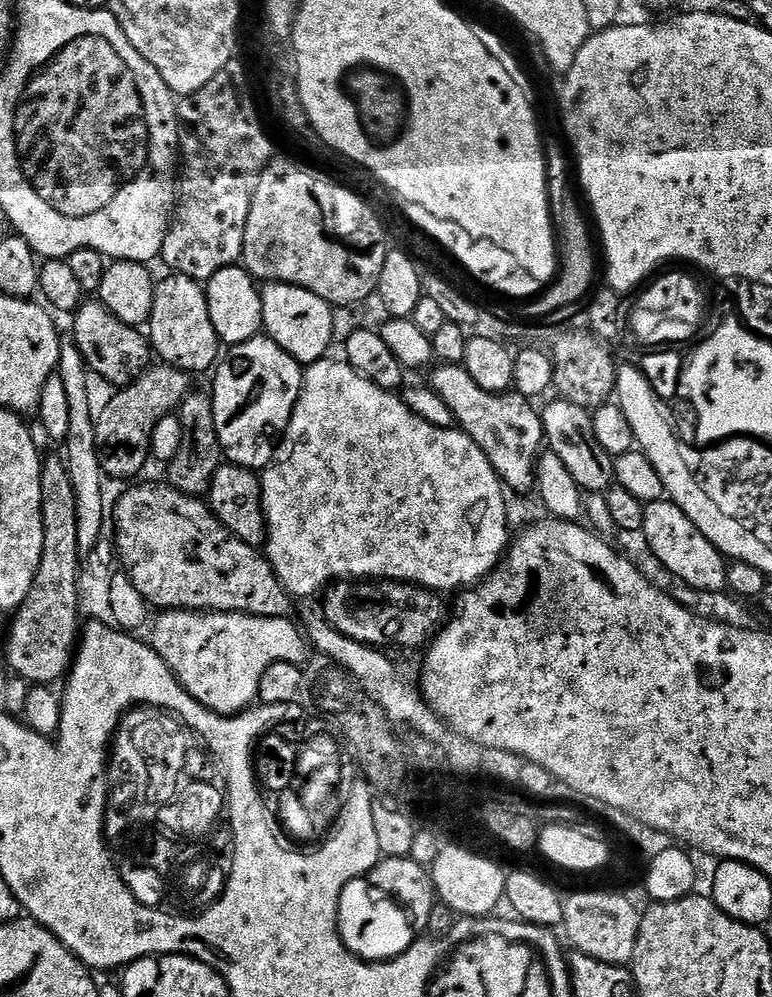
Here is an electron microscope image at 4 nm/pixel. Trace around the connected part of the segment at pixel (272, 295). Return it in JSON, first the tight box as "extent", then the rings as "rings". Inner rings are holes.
{"extent":[262,282,333,366],"rings":[[[272,282],[262,292],[264,301],[263,331],[286,354],[293,356],[299,364],[307,366],[325,359],[329,355],[328,347],[333,347],[332,310],[333,305],[322,298],[310,294],[310,290],[302,290],[293,284]]]}

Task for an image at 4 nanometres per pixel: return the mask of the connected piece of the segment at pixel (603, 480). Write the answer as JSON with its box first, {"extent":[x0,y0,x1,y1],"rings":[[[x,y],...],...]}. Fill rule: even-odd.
{"extent":[540,398,614,494],"rings":[[[555,398],[540,412],[540,421],[544,423],[544,439],[547,447],[562,460],[578,488],[588,494],[603,494],[612,487],[612,461],[614,456],[600,444],[595,436],[593,419],[585,409],[574,402]]]}

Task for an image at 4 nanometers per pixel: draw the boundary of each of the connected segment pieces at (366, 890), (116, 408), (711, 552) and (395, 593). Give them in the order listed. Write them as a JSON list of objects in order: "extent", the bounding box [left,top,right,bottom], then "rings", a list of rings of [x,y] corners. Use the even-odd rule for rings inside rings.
[{"extent":[337,879,414,962],"rings":[[[365,879],[351,880],[340,895],[337,907],[337,928],[340,938],[352,955],[369,962],[395,959],[414,940],[414,929],[407,913],[395,901],[376,899]]]},{"extent":[96,362,193,480],"rings":[[[163,362],[149,367],[148,371],[139,377],[134,383],[123,387],[116,396],[112,397],[108,404],[103,408],[101,414],[96,418],[96,438],[101,442],[99,449],[100,469],[111,479],[126,480],[140,473],[147,460],[151,457],[152,435],[156,429],[156,423],[169,415],[170,410],[181,407],[182,401],[189,395],[188,387],[192,384],[193,377],[183,368]]]},{"extent":[642,499,728,592],"rings":[[[667,499],[649,503],[644,509],[642,531],[653,555],[660,560],[661,566],[673,573],[677,581],[687,584],[696,592],[725,591],[728,582],[725,557],[700,533],[696,523],[677,504]]]},{"extent":[322,578,442,648],"rings":[[[344,578],[333,583],[323,596],[322,616],[329,627],[364,645],[397,644],[400,648],[416,648],[419,644],[427,645],[442,624],[440,600],[436,597],[439,595],[419,584],[387,578],[376,578],[371,582],[353,582]]]}]

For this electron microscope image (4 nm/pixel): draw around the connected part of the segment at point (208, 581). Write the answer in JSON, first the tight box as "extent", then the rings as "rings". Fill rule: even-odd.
{"extent":[114,484,292,618],"rings":[[[144,484],[141,486],[141,488],[130,489],[129,492],[127,489],[127,491],[125,491],[123,495],[121,495],[120,499],[117,500],[114,505],[114,511],[116,511],[116,536],[114,535],[114,552],[115,555],[118,557],[118,560],[120,556],[121,562],[124,563],[125,569],[123,568],[123,571],[128,577],[128,581],[132,583],[133,586],[136,587],[136,589],[138,590],[138,594],[142,594],[144,596],[144,599],[148,601],[149,605],[151,605],[151,607],[156,610],[187,610],[190,612],[235,612],[237,614],[243,614],[246,616],[261,616],[262,618],[274,618],[275,616],[283,616],[285,618],[289,617],[292,614],[290,613],[292,608],[290,605],[288,605],[288,600],[290,601],[289,593],[285,592],[284,585],[281,584],[279,578],[276,576],[276,571],[272,569],[272,565],[268,563],[267,559],[265,559],[265,557],[261,555],[261,553],[259,556],[259,554],[251,548],[251,543],[249,543],[248,540],[239,540],[238,537],[232,535],[232,533],[229,532],[228,529],[225,528],[219,520],[217,520],[216,515],[214,515],[214,513],[212,512],[211,507],[209,507],[209,505],[205,503],[203,499],[194,496],[187,496],[185,492],[179,492],[179,490],[171,486],[163,487],[164,488],[155,488],[155,486],[152,484]]]}

